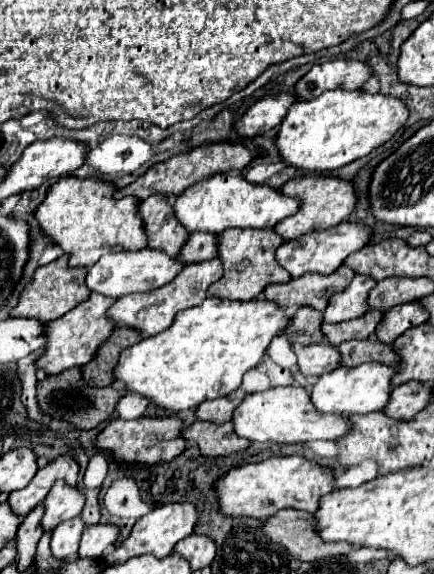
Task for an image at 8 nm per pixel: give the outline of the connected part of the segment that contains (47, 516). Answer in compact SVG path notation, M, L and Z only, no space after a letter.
M58 480L42 502L46 512L42 518L42 528L52 530L60 522L78 516L84 508L84 494L76 486L66 486L66 482Z

